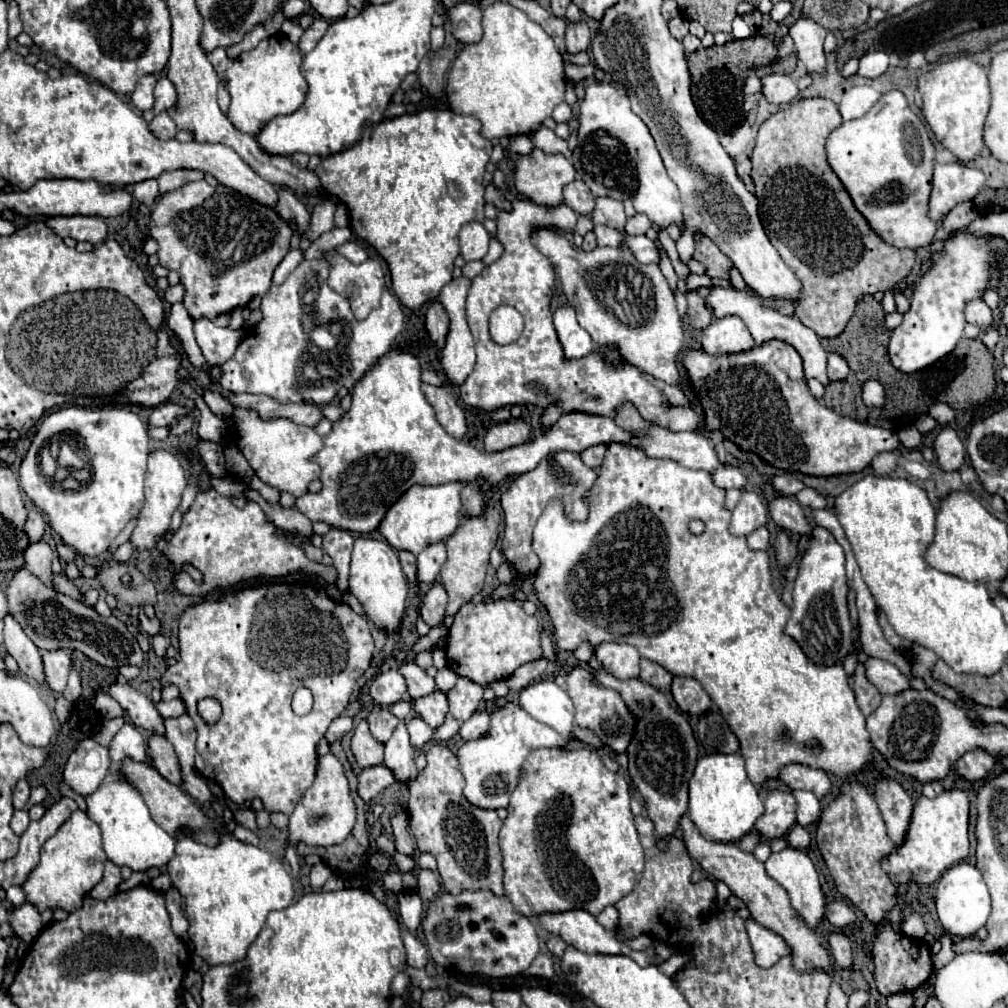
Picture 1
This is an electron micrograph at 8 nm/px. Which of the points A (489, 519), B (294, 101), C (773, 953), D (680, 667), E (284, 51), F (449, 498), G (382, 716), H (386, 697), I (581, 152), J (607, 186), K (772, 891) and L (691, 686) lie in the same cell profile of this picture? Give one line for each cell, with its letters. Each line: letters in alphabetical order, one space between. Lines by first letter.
A
B E
C
D
F
G
H
I J
K
L

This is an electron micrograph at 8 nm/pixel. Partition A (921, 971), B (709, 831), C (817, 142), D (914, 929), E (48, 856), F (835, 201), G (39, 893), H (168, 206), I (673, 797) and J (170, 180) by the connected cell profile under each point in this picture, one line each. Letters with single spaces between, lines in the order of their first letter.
A
B
C F
D
E G
H
I
J

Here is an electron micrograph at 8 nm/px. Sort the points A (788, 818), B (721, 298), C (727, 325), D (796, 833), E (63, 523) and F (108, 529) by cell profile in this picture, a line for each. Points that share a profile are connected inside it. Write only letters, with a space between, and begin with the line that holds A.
A
B
C
D
E F

